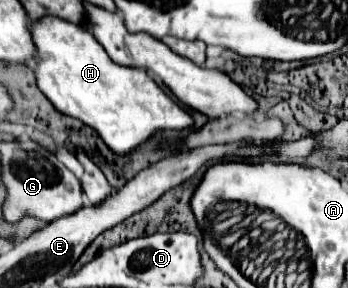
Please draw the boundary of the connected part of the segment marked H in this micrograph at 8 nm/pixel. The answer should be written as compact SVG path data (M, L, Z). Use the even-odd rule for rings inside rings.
M42 18L42 22L32 22L30 30L38 50L38 64L34 68L38 88L58 112L94 128L114 154L126 156L134 152L158 130L188 130L194 126L194 118L188 114L186 108L178 106L144 70L130 70L126 66L118 66L106 54L106 50L98 46L98 40L82 24L68 24L58 18Z

